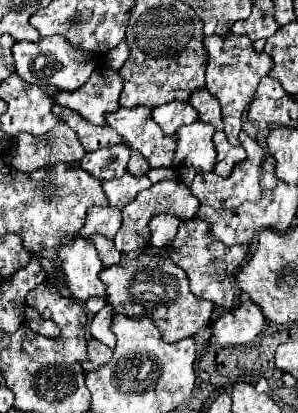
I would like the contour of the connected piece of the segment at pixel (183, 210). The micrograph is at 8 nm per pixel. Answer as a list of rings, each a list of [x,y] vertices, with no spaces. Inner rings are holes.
[[[169,180],[169,182],[159,182],[159,184],[153,184],[149,190],[143,190],[135,200],[133,204],[127,204],[123,208],[123,226],[121,230],[117,232],[115,236],[115,248],[119,252],[131,252],[131,250],[139,250],[139,248],[145,248],[149,246],[149,240],[151,240],[151,232],[149,232],[149,220],[155,216],[155,214],[163,214],[163,212],[169,212],[169,214],[175,214],[183,220],[191,220],[195,216],[199,208],[199,202],[197,198],[193,198],[191,190],[187,186],[181,186],[181,182],[177,180]]]

